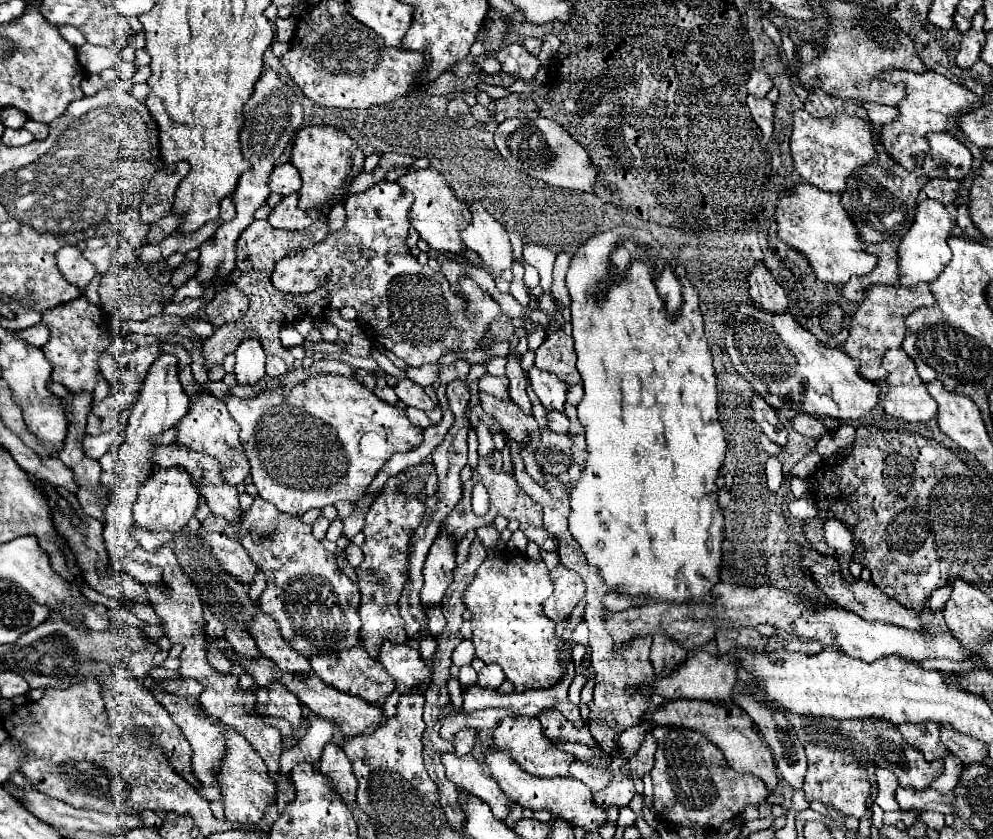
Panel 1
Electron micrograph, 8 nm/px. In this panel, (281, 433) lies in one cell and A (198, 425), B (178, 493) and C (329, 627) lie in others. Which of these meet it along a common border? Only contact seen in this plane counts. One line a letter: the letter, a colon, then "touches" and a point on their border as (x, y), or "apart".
A: touches (238, 434)
B: apart
C: touches (277, 507)

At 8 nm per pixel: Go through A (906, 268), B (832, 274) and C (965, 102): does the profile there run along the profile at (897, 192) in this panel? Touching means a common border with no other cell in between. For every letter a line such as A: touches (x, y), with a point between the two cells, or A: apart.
A: touches (910, 226)
B: touches (851, 219)
C: touches (898, 163)

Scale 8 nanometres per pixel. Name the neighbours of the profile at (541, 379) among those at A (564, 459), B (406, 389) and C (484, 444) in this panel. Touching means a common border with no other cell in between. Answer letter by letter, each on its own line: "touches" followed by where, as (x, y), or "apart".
A: touches (536, 395)
B: apart
C: apart

